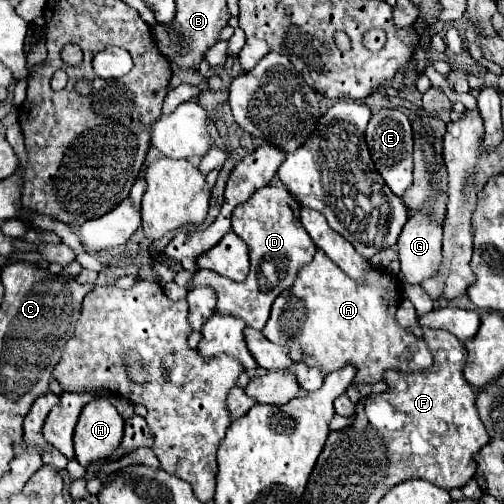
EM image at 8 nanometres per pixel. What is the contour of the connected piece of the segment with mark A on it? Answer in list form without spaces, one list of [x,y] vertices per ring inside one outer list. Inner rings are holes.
[[[317,249],[313,261],[299,267],[293,287],[283,291],[275,299],[271,317],[267,325],[261,329],[261,333],[269,341],[285,343],[295,363],[305,361],[307,365],[321,365],[325,375],[351,363],[357,367],[355,383],[377,383],[379,379],[383,379],[385,369],[401,369],[405,373],[411,373],[417,369],[425,369],[433,363],[433,357],[425,341],[417,339],[413,333],[409,333],[397,323],[395,311],[401,301],[403,301],[403,285],[387,271],[369,267],[365,273],[365,281],[353,281],[321,249]]]

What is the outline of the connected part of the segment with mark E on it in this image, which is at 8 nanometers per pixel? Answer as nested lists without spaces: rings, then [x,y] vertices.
[[[379,109],[371,115],[371,121],[365,129],[365,141],[371,149],[373,163],[389,189],[401,197],[403,191],[407,191],[413,183],[411,171],[413,171],[413,135],[411,135],[411,123],[407,115],[399,109]]]

